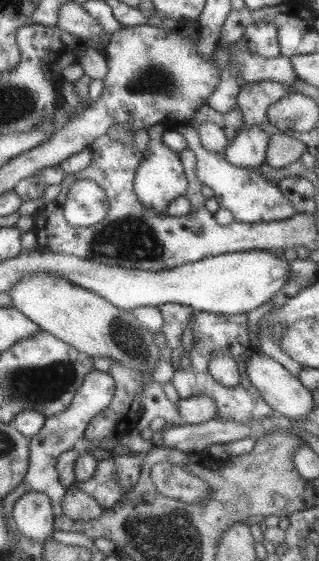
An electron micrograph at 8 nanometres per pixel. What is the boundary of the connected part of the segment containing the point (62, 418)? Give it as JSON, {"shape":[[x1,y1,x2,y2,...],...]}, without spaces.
{"shape":[[90,371,67,410,48,417,41,432,30,438,30,444,28,444,30,447,29,466,23,480,26,491,46,494,51,503,59,510,67,489,60,483,56,468,58,457,63,452,74,448,74,444,84,438,86,428,88,428,92,418,98,417,98,414,101,414,106,407,111,406,114,396,114,378,102,371]]}

